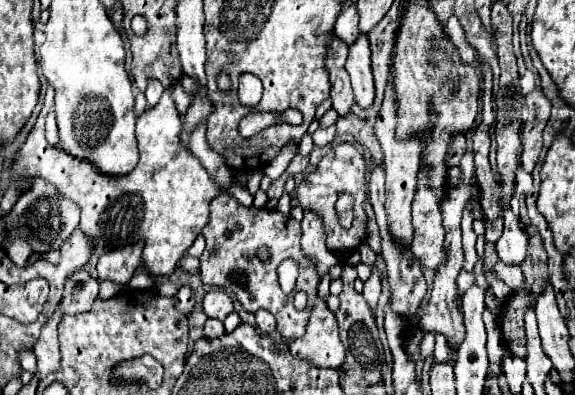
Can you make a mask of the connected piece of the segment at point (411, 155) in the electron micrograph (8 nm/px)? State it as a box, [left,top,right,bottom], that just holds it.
[375,69,421,245]

